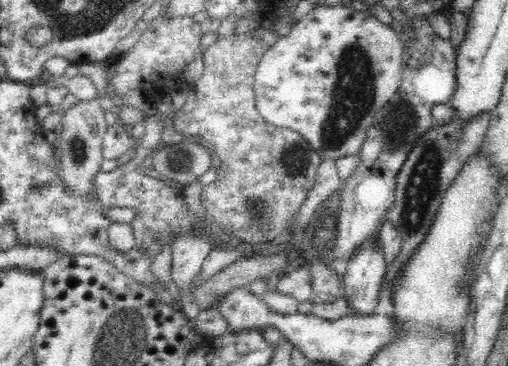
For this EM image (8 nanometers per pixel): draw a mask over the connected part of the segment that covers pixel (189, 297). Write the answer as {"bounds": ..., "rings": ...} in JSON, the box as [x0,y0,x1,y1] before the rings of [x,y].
{"bounds":[172,235,212,321],"rings":[[[179,235],[172,242],[172,279],[180,290],[179,308],[191,321],[200,312],[198,303],[195,301],[191,281],[200,273],[203,260],[211,251],[212,246],[209,240],[193,235]]]}

